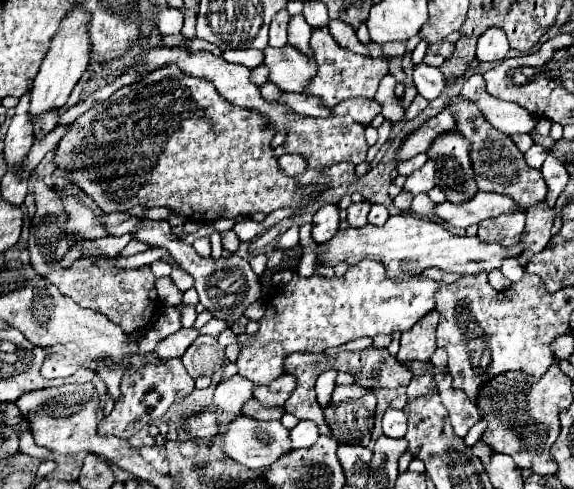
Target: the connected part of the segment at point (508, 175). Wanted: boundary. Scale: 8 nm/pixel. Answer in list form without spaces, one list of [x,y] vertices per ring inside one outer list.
[[[457,97],[453,99],[449,109],[457,119],[457,129],[461,131],[461,135],[471,141],[471,161],[473,161],[473,169],[477,175],[479,191],[495,191],[495,193],[509,195],[519,203],[523,211],[545,199],[547,185],[545,185],[541,171],[531,169],[525,163],[523,153],[515,147],[515,143],[505,133],[491,129],[491,125],[487,125],[487,121],[481,117],[479,109],[471,101]]]

